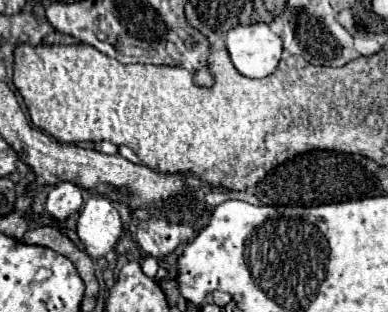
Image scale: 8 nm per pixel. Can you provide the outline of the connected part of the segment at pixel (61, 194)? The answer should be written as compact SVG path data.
M63 181L57 183L47 197L47 211L55 217L55 219L67 219L69 215L77 213L79 207L83 203L81 197L81 189L75 183Z

